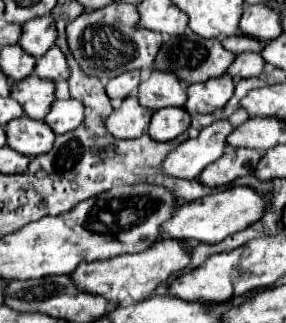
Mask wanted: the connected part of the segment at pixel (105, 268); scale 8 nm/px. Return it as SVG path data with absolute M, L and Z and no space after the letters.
M157 240L151 248L137 254L123 254L109 260L81 262L77 270L71 274L77 288L89 294L99 294L107 300L117 300L121 304L137 304L149 298L159 284L163 284L173 274L185 270L191 262L191 250L183 242L167 242Z

